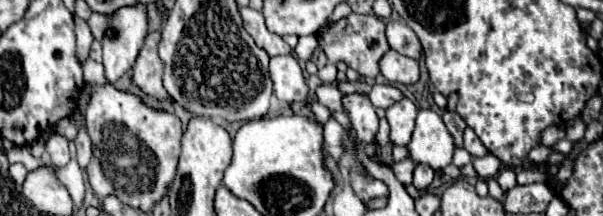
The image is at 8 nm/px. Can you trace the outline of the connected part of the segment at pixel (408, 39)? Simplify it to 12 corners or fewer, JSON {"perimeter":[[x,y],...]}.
{"perimeter":[[388,21],[386,37],[400,55],[420,59],[420,39],[404,21]]}

